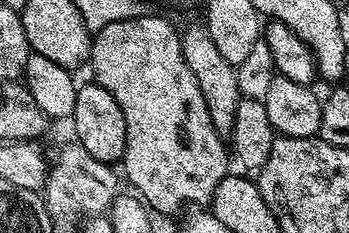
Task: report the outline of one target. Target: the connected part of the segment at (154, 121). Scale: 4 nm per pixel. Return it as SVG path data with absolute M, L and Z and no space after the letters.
M132 17L119 23L107 23L91 37L89 61L93 65L96 84L111 91L111 99L119 103L123 119L127 123L125 144L125 177L134 185L150 210L173 213L176 209L201 207L212 198L215 187L230 172L231 157L222 134L215 131L211 115L207 115L207 103L203 103L203 91L183 59L183 47L179 29L165 17Z

